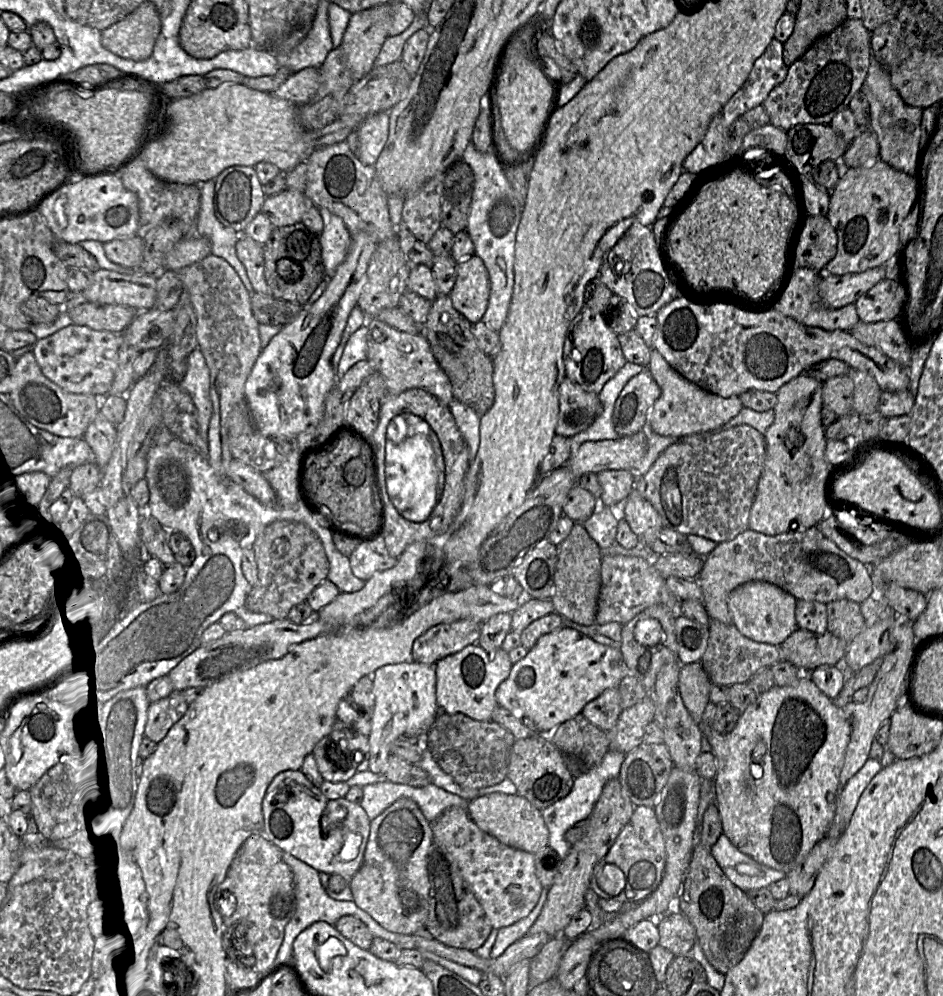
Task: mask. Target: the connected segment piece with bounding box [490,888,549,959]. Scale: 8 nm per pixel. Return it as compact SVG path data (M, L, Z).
M543 888L534 909L525 918L514 924L498 929L498 935L490 953L490 959L496 959L515 941L527 934L530 927L538 918L547 898L548 888Z

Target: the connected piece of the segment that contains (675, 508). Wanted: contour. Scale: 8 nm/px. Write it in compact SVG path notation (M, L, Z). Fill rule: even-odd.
M739 425L706 436L698 444L670 445L646 474L637 477L635 490L657 510L663 528L726 542L748 529L765 455L764 435L751 426Z

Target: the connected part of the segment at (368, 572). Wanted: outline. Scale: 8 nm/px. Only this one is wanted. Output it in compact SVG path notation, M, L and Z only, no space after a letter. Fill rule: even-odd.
M360 544L349 557L351 571L357 578L367 581L375 572L394 567L397 559L374 552L369 544Z

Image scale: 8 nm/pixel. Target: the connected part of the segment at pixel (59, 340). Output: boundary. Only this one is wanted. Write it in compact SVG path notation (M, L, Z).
M71 324L37 340L31 352L43 374L65 391L103 398L114 380L121 334Z

